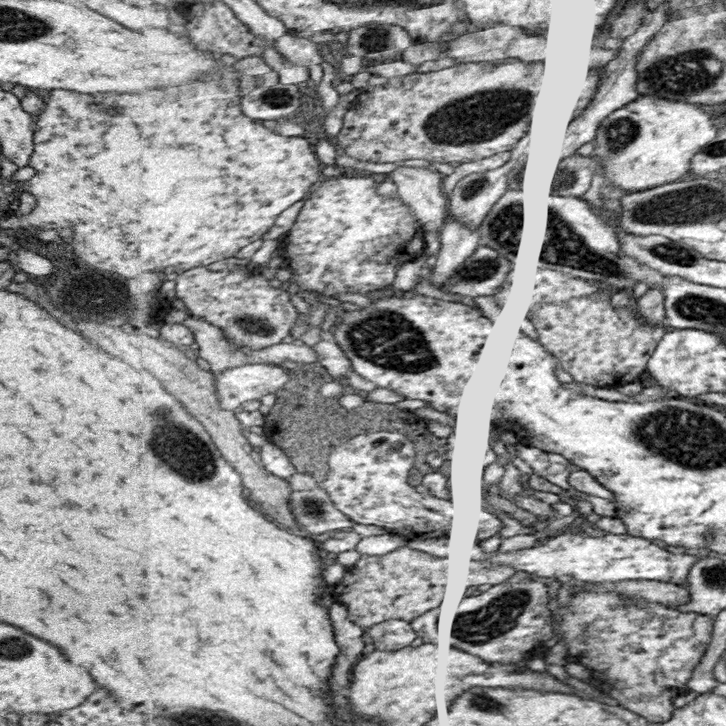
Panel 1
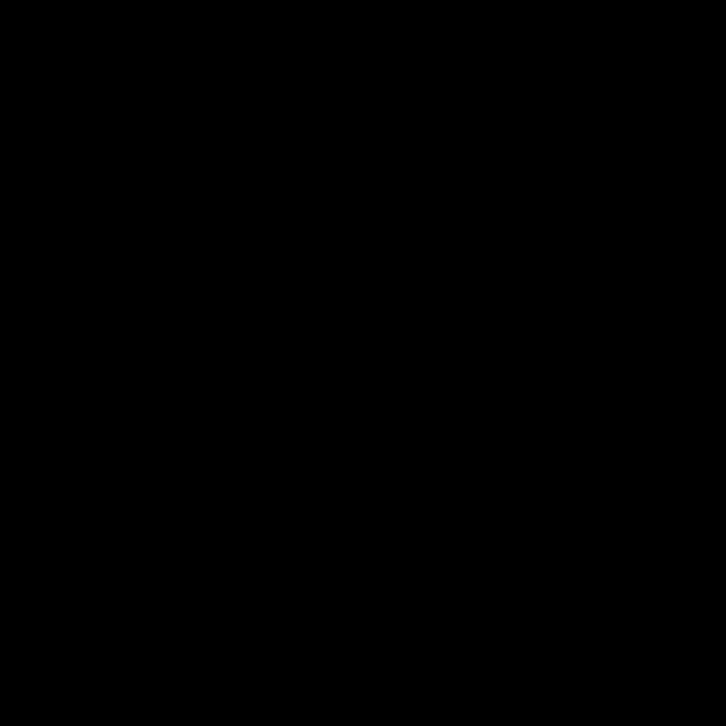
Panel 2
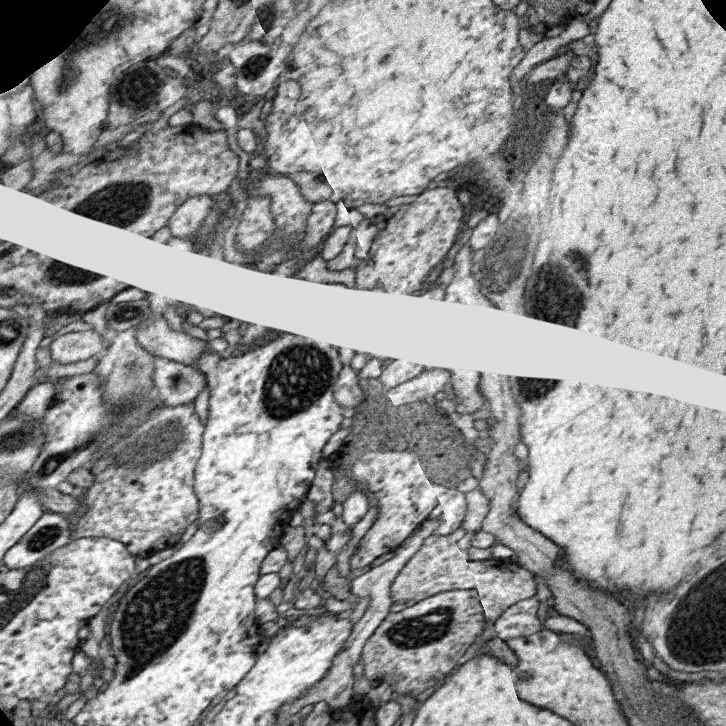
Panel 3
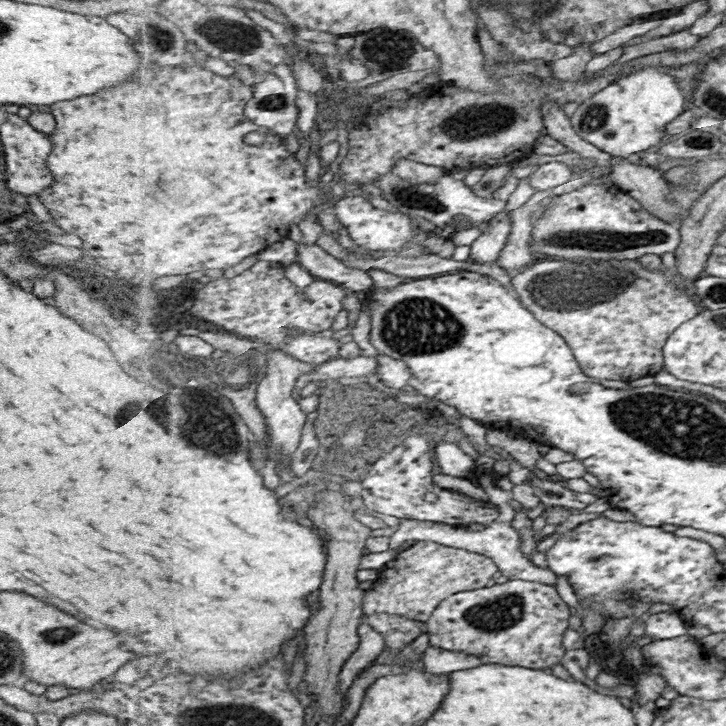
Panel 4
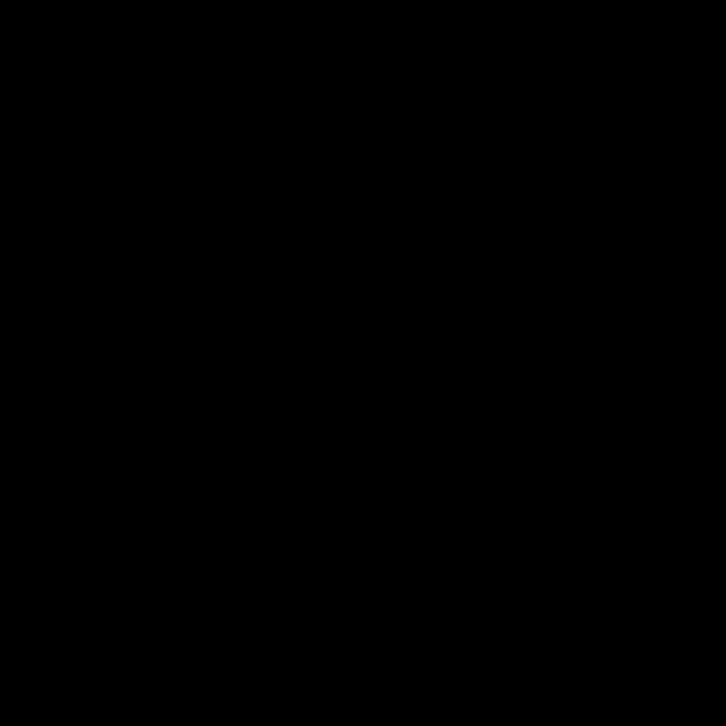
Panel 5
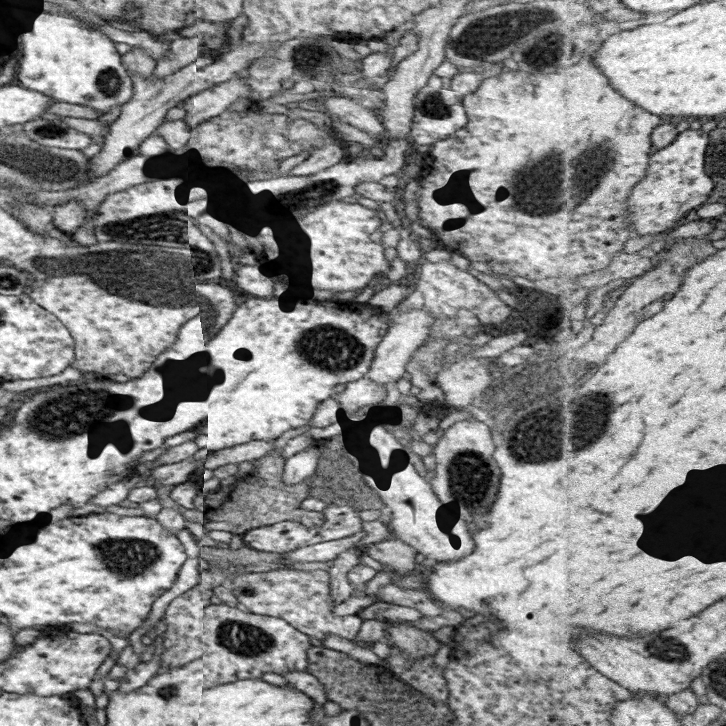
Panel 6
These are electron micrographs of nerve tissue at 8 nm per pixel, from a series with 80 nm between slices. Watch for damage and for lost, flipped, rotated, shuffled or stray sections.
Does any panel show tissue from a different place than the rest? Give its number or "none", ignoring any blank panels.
none

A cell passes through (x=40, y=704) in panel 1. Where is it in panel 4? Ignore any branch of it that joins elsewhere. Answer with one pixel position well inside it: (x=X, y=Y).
(x=82, y=657)

